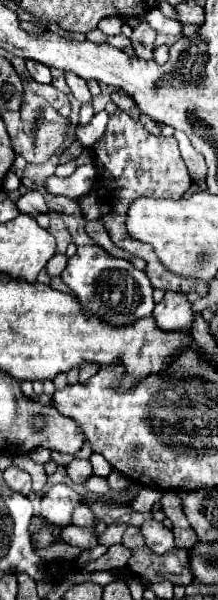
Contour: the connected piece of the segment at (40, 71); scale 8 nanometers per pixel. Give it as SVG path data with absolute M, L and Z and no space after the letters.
M26 61L26 69L30 73L30 77L38 83L50 83L52 77L50 77L50 67L46 65L38 65L38 61Z

